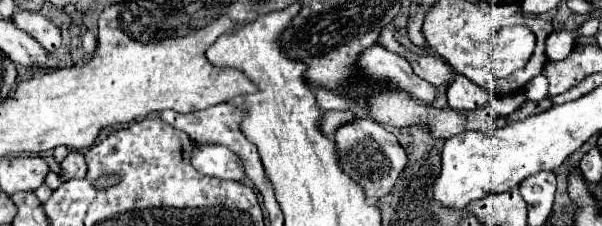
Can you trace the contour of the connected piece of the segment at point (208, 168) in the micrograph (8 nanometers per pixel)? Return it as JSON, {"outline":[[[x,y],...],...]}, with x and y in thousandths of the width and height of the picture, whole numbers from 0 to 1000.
{"outline":[[[324,637],[321,735],[334,770],[357,779],[367,796],[390,796],[390,805],[407,796],[407,735],[400,726],[400,699],[380,655],[364,637],[350,637],[350,646]]]}

